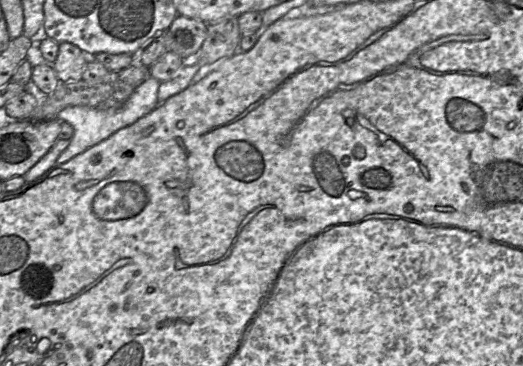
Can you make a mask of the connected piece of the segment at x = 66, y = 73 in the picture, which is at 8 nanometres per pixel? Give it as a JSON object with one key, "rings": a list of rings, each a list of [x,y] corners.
{"rings":[[[62,42],[52,66],[60,82],[79,81],[82,80],[88,62],[92,60],[95,60],[95,55],[81,50],[72,43]]]}

